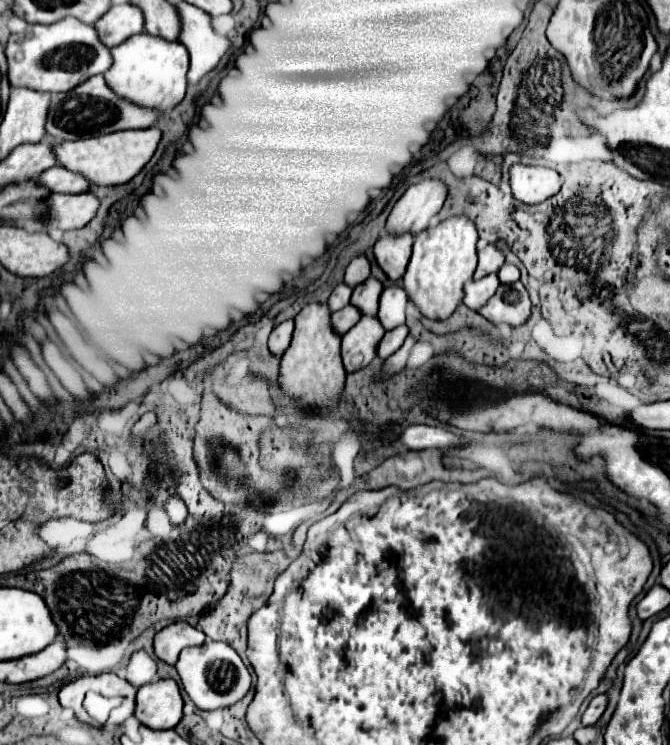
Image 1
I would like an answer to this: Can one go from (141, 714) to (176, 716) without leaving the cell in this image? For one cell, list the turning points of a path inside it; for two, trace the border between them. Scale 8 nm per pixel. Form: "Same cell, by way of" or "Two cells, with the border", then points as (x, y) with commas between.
Same cell, by way of (158, 717)

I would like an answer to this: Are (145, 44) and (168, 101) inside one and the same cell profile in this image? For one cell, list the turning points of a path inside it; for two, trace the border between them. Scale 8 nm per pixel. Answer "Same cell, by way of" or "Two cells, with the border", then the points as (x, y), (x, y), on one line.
Same cell, by way of (166, 92)

